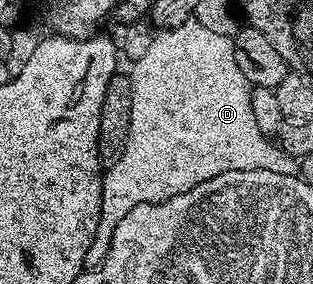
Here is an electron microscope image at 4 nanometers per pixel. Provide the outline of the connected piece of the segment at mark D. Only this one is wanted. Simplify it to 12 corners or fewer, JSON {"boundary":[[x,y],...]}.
{"boundary":[[193,17],[133,60],[98,267],[136,205],[229,171],[293,175],[231,36]]}

